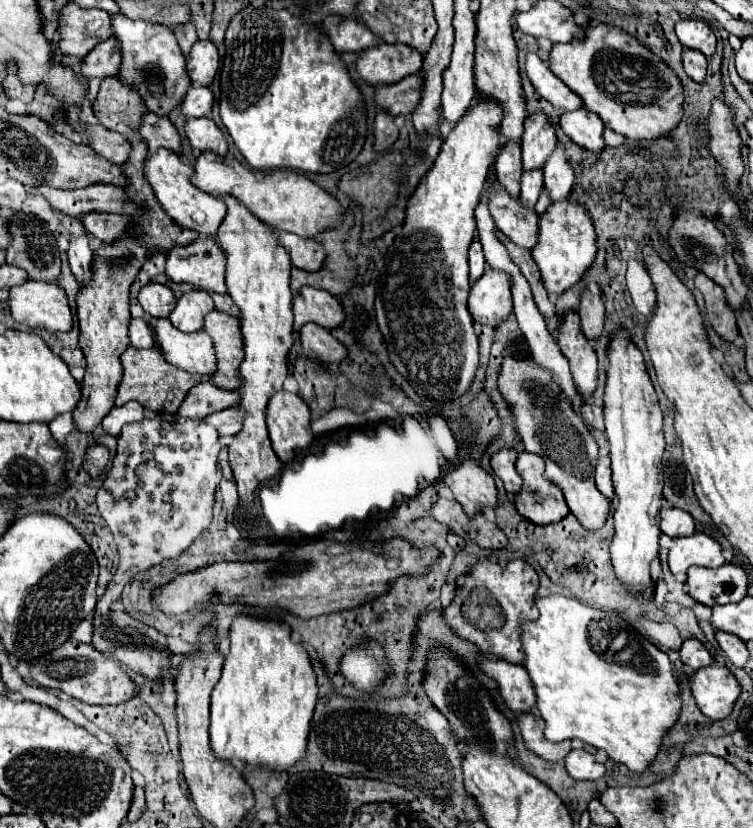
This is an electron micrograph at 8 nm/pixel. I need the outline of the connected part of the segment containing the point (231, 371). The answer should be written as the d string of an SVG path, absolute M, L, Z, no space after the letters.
M212 311L206 315L204 331L212 337L218 357L218 371L212 377L212 383L220 389L238 389L238 371L244 361L240 319L222 311Z

